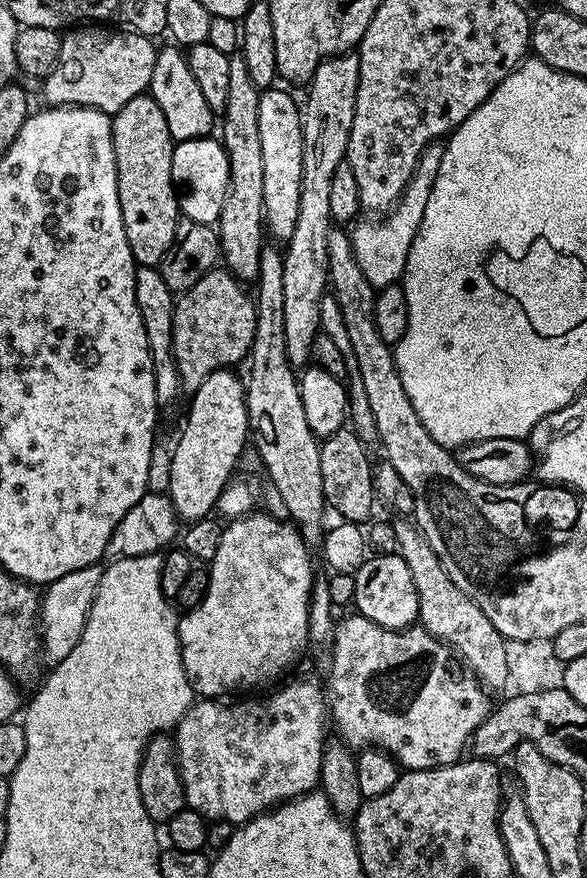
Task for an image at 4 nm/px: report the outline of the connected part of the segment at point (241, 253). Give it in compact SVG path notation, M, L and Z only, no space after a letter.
M239 54L229 56L228 61L230 62L230 86L226 93L222 123L218 128L230 162L228 193L218 221L220 250L223 263L230 269L232 275L241 281L252 282L258 274L260 254L266 242L264 195L262 194L265 172L262 167L262 141L258 139L258 102L261 89L256 88L254 82L250 82L250 74L246 74L246 62Z

